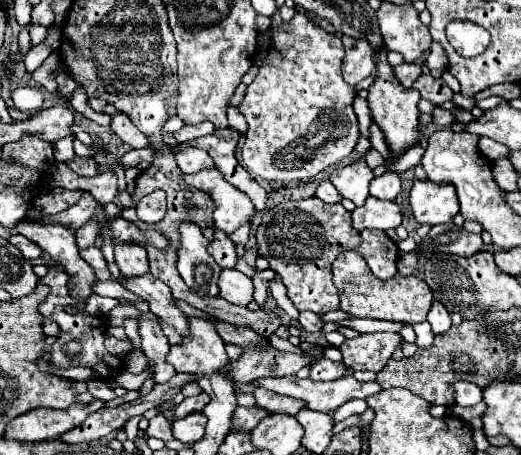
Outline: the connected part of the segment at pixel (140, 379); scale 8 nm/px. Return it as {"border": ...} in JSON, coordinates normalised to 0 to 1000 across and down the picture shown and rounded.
{"border":[[[288,800],[280,804],[280,813],[276,813],[273,822],[253,822],[253,818],[246,818],[246,813],[234,813],[234,818],[223,826],[223,844],[219,844],[215,853],[234,848],[234,853],[242,853],[242,857],[265,857],[265,853],[276,844],[276,835],[284,835],[288,826],[292,826]]]}

